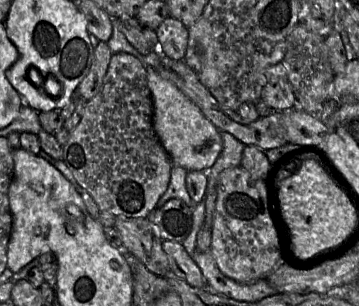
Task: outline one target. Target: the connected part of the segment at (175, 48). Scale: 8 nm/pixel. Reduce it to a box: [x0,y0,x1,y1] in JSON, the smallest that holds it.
[155,16,189,60]

